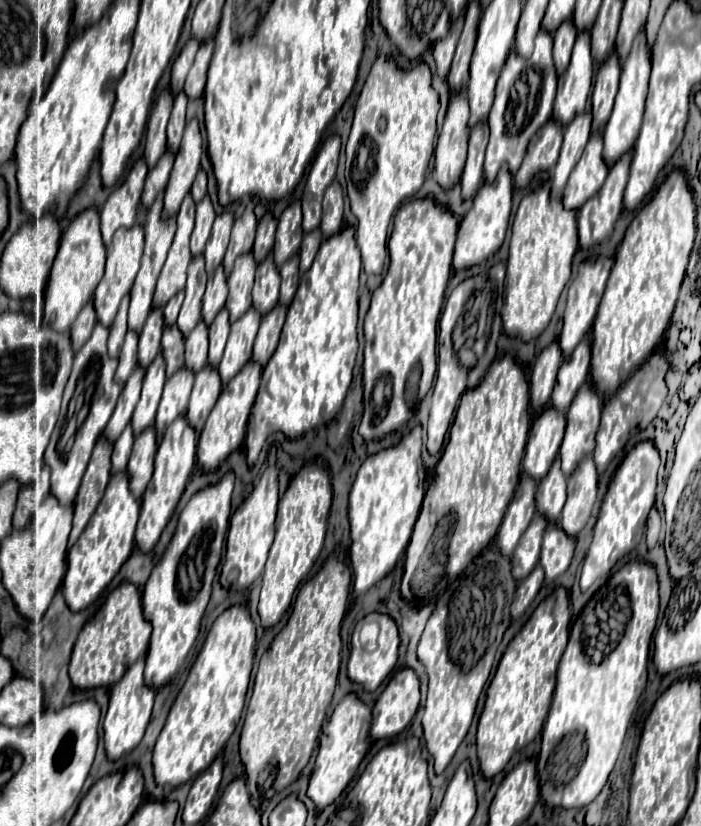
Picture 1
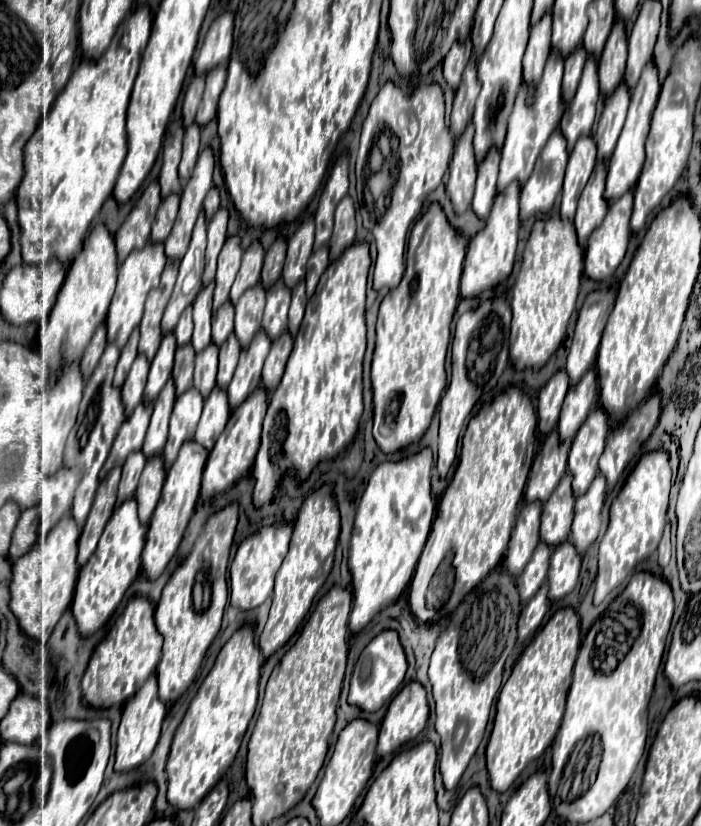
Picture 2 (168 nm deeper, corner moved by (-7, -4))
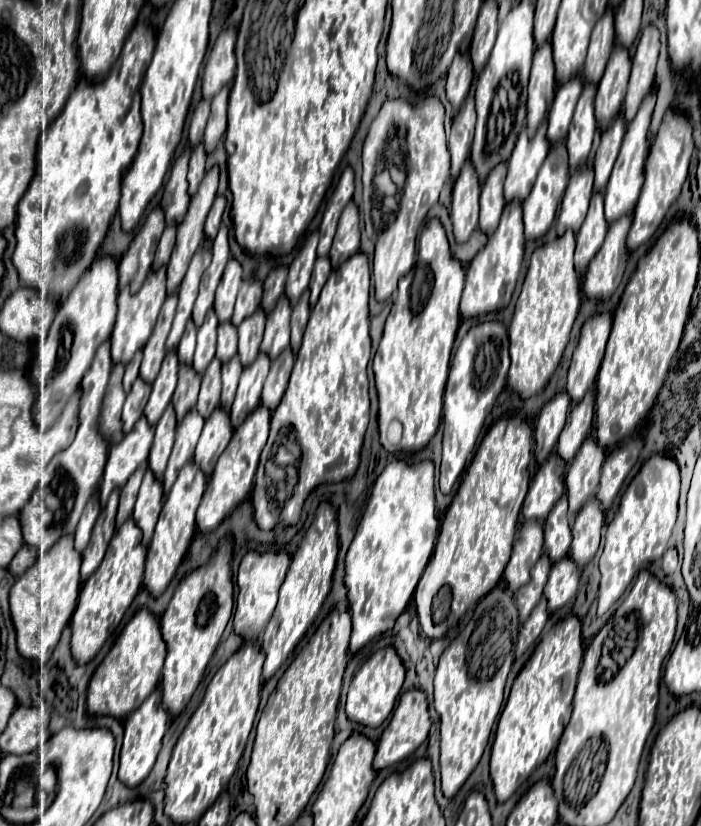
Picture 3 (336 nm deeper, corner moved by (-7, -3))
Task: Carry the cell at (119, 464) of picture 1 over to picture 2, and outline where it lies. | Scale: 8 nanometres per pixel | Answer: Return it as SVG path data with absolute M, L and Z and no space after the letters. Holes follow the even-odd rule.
M132 452L132 456L128 456L128 460L122 466L122 480L118 486L118 504L122 504L126 498L134 496L134 490L138 486L138 478L140 472L146 464L146 456L142 452Z

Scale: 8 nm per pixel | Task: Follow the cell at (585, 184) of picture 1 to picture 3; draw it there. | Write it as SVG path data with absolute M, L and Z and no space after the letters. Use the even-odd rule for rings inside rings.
M594 193L590 201L590 209L586 215L586 221L582 229L576 235L576 253L574 263L580 277L584 277L584 271L588 269L588 263L596 255L596 251L604 243L604 235L608 231L608 223L604 219L604 195Z

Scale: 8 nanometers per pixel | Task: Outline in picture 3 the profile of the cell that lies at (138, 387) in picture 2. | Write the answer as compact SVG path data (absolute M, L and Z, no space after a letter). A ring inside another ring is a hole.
M136 379L132 391L126 397L124 411L122 411L122 431L124 433L132 431L136 419L140 419L144 415L144 407L146 407L148 395L150 395L150 385L144 383L142 379Z

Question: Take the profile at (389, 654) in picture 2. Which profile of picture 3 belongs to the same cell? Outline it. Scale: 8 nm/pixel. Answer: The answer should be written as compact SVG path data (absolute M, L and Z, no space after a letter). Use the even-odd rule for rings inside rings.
M384 647L376 651L352 679L352 685L348 689L348 701L346 701L348 719L366 727L380 727L386 721L386 717L392 713L402 683L404 683L404 665L396 655L394 647Z

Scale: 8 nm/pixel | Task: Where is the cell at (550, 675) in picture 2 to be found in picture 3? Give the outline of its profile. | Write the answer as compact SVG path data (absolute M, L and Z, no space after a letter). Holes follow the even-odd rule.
M568 617L556 623L536 645L532 657L516 677L508 703L500 715L496 739L490 757L490 775L494 793L500 803L508 801L514 791L542 765L556 749L558 739L570 721L576 677L582 665L582 621Z

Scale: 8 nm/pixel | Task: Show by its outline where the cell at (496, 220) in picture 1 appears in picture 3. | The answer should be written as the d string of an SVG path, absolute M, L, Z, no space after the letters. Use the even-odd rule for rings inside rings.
M512 201L504 207L502 219L498 229L488 237L486 247L472 259L466 271L466 287L462 293L462 303L460 303L460 315L464 319L468 317L478 317L482 313L492 313L498 309L508 307L520 267L524 259L524 225L522 225L522 205L518 201Z

